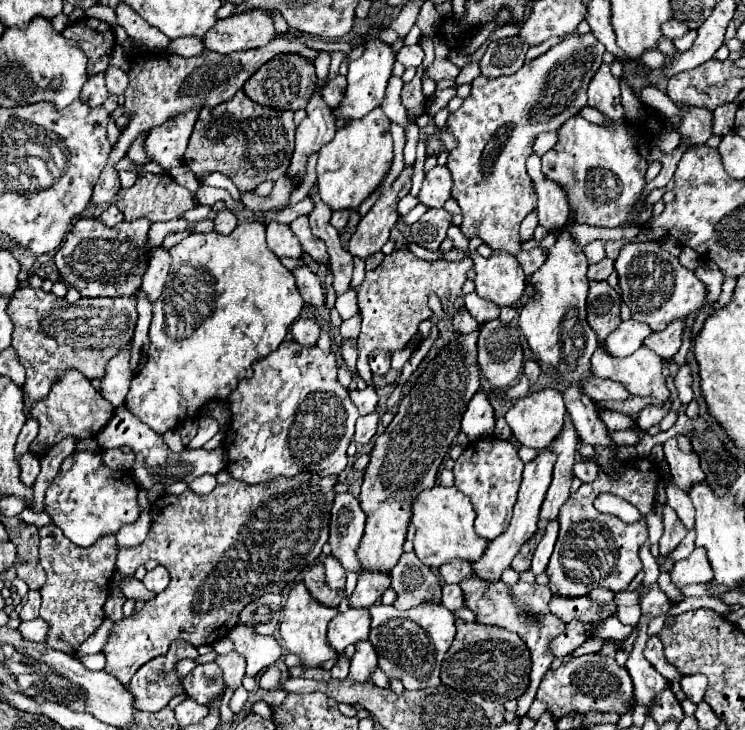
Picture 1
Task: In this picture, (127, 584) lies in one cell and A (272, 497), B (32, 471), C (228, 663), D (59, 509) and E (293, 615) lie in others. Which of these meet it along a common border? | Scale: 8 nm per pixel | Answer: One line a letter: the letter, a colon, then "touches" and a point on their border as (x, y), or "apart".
A: touches (123, 576)
B: apart
C: apart
D: apart
E: apart

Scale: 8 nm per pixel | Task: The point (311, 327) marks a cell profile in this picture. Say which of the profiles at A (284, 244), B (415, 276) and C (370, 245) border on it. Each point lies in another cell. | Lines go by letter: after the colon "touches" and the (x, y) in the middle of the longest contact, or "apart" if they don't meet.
A: apart
B: apart
C: apart

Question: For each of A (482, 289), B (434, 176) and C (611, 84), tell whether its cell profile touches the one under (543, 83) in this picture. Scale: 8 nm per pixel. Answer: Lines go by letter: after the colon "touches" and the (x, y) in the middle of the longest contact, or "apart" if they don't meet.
A: touches (506, 251)
B: touches (451, 179)
C: touches (589, 82)

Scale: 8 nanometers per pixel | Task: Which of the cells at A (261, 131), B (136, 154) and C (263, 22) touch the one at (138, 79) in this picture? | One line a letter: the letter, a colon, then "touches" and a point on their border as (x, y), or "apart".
A: touches (223, 102)
B: touches (134, 142)
C: touches (240, 50)

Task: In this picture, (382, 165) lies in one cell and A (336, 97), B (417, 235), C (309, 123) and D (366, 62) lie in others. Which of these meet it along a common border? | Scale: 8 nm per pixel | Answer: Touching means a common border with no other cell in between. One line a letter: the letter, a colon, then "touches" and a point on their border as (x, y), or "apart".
A: apart
B: apart
C: touches (328, 141)
D: touches (365, 114)

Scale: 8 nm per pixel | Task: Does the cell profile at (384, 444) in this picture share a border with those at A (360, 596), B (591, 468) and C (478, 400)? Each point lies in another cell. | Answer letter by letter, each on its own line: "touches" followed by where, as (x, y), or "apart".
A: touches (375, 571)
B: apart
C: touches (465, 409)

